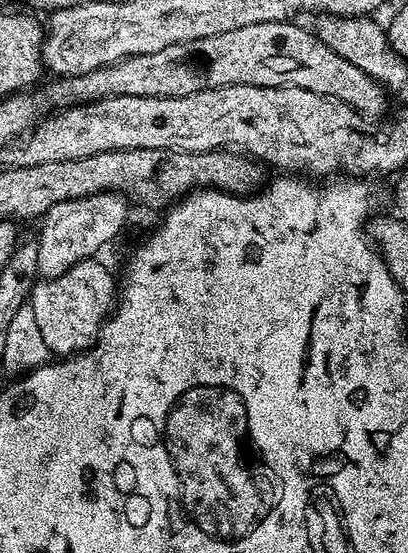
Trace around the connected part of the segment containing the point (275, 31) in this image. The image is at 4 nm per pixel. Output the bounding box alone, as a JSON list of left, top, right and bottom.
[44,20,389,116]

